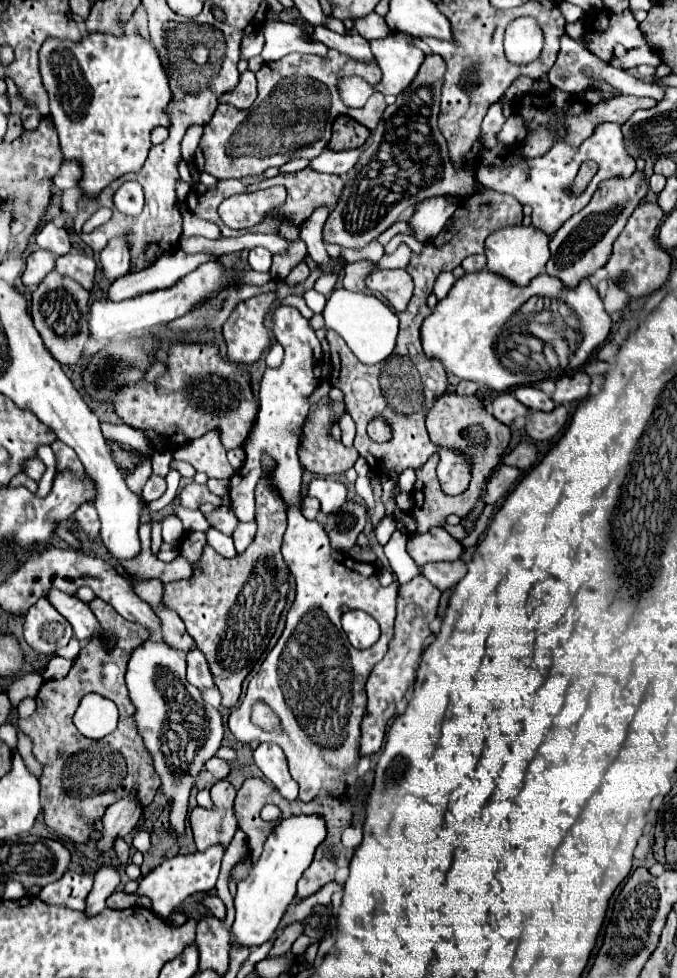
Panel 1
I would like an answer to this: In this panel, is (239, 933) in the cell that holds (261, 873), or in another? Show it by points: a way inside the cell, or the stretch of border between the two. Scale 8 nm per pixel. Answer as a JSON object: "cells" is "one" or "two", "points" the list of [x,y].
{"cells":"one","points":[[241,933]]}

